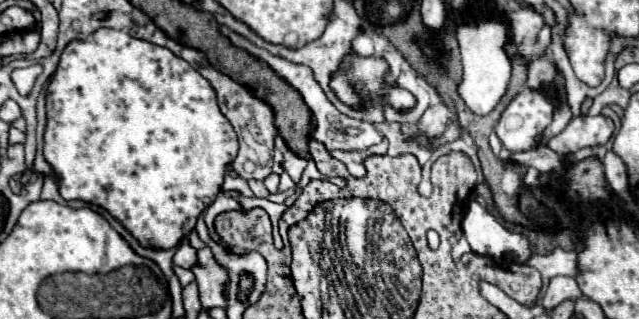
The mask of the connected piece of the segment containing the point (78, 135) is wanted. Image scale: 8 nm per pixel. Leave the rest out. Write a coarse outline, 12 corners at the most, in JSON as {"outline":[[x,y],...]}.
{"outline":[[169,49],[61,53],[43,157],[65,201],[173,249],[237,135]]}

